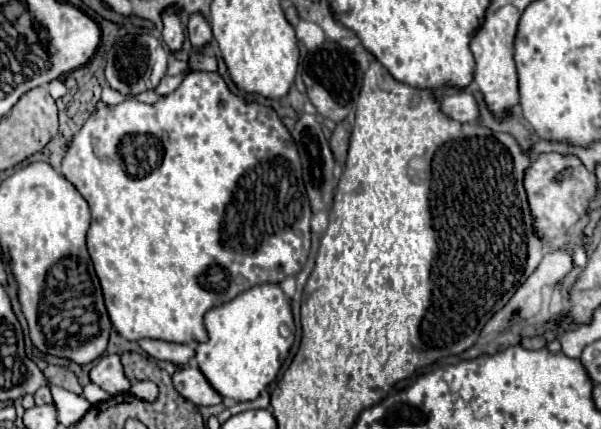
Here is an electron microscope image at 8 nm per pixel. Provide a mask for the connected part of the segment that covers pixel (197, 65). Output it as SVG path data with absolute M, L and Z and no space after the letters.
M210 41L202 49L194 49L192 47L190 53L188 53L188 69L182 73L182 79L188 73L194 73L194 71L210 71L210 73L214 73L218 69L216 53L218 53L218 49L216 49L214 41Z

